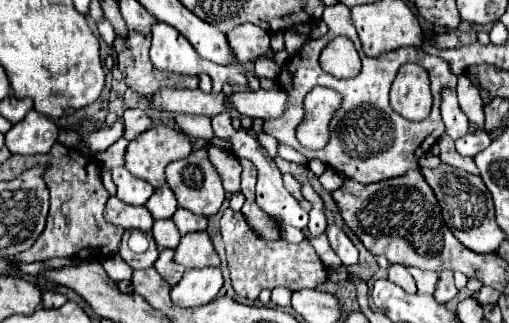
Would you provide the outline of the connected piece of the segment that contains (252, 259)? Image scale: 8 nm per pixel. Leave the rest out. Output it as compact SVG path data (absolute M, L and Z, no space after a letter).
M227 209L221 217L221 235L227 249L227 265L231 273L231 283L237 295L247 297L251 301L257 299L261 289L275 289L279 285L299 291L299 289L313 289L327 281L327 271L317 257L315 249L309 245L309 241L303 241L299 245L287 243L285 239L279 241L265 241L259 239L249 225L245 223L245 217L241 213L235 213Z

